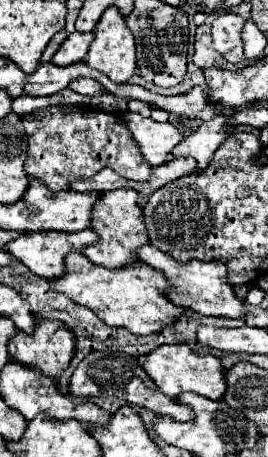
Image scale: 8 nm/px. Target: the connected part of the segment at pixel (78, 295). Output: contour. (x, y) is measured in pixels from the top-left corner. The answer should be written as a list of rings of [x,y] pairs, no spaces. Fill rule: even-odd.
[[[68,253],[64,259],[64,267],[64,275],[52,279],[50,285],[58,293],[70,297],[74,303],[92,309],[110,327],[124,327],[134,335],[150,335],[172,325],[176,317],[186,311],[164,299],[162,287],[166,287],[166,281],[162,279],[162,275],[158,275],[158,271],[146,267],[146,263],[106,269],[102,265],[94,265],[82,253]]]

